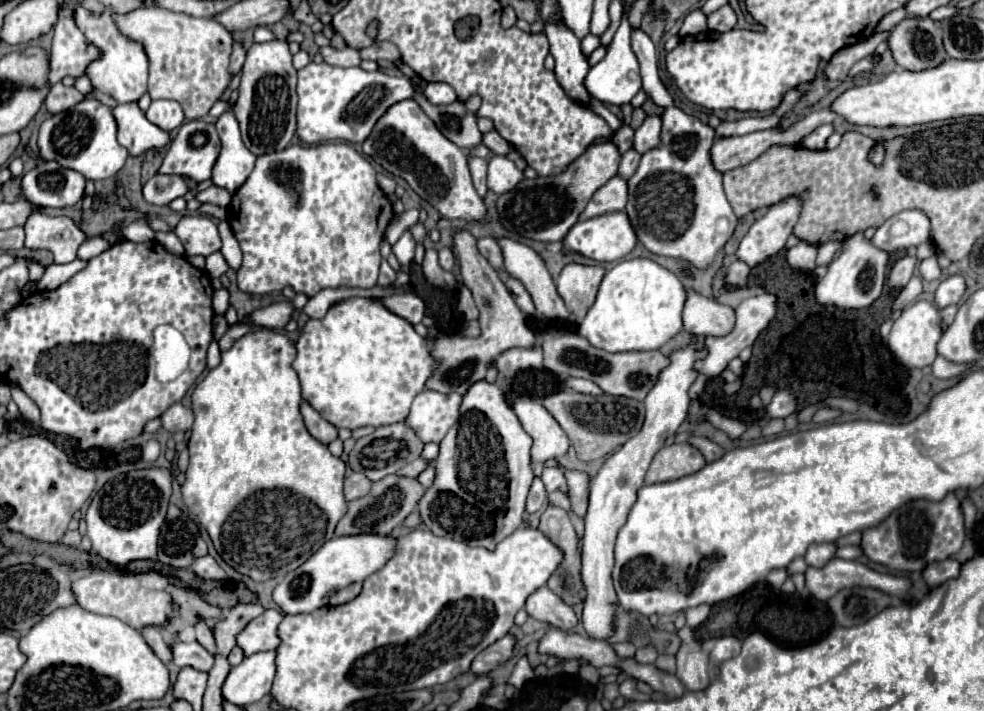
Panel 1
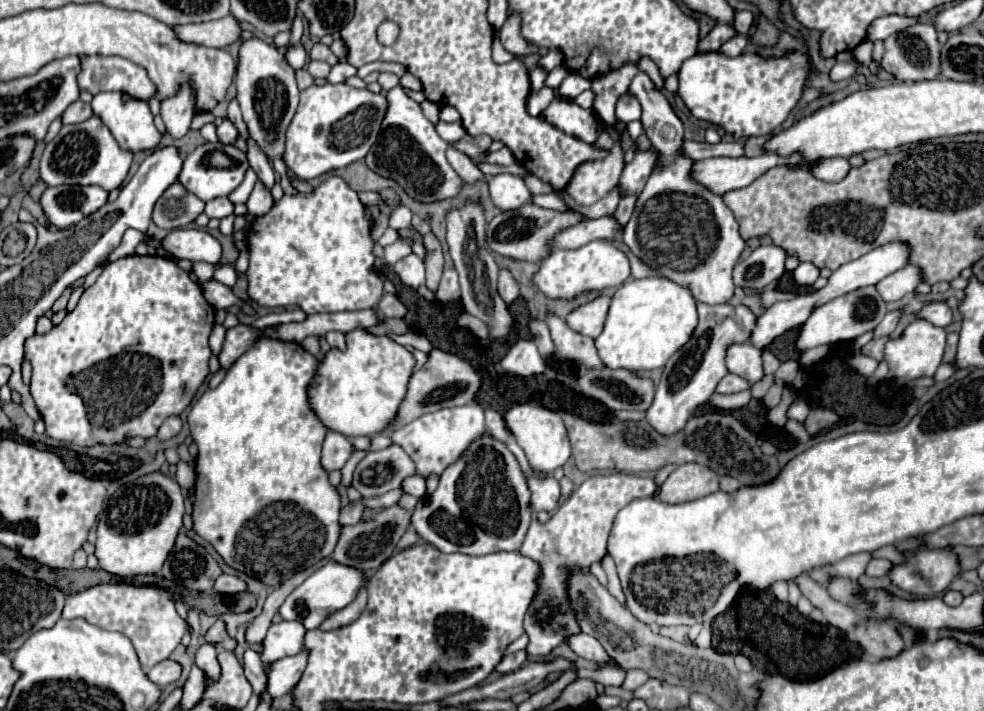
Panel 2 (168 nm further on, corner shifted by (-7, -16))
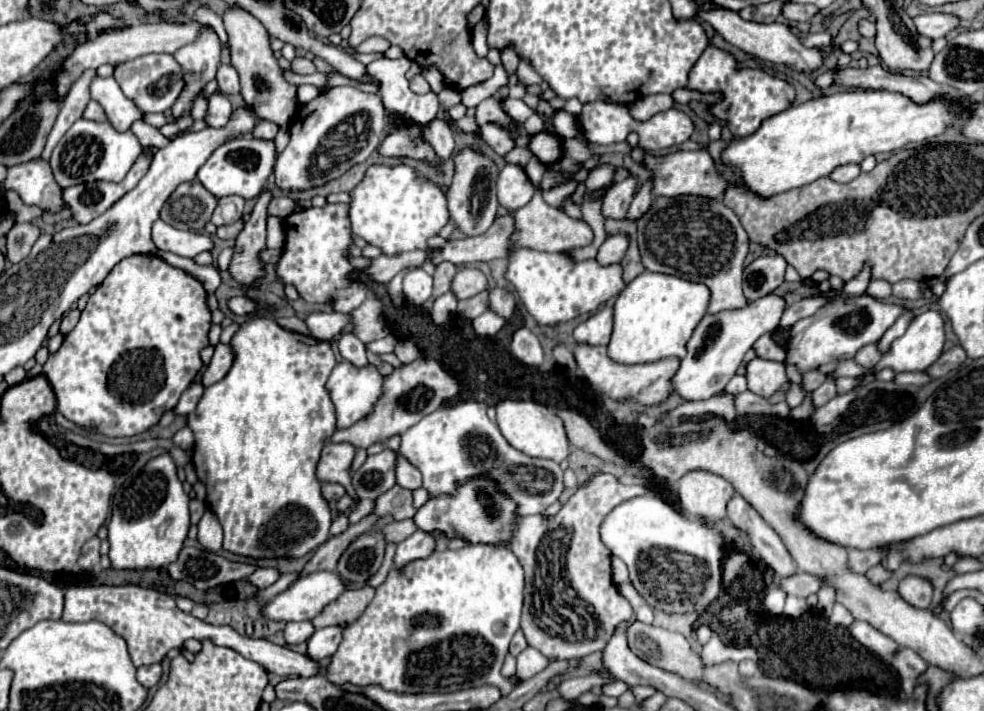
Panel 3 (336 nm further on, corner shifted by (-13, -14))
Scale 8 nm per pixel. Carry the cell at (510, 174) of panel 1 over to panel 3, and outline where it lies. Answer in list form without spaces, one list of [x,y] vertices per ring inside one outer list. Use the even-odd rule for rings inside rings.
[[[505,164],[497,178],[497,198],[499,204],[507,210],[523,208],[535,194],[531,180],[527,178],[525,170],[515,164]]]

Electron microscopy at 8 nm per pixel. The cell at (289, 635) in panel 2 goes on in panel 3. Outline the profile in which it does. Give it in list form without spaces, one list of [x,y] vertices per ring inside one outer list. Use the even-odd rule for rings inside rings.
[[[287,622],[283,634],[285,634],[285,642],[289,646],[293,644],[301,644],[301,642],[307,642],[311,638],[311,634],[315,632],[313,624],[311,622]]]

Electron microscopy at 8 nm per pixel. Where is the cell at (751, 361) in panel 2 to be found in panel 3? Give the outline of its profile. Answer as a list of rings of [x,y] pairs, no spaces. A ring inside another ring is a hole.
[[[753,358],[745,364],[745,378],[749,384],[749,390],[757,396],[769,398],[777,390],[789,388],[789,378],[785,376],[785,364],[765,360],[765,358]]]

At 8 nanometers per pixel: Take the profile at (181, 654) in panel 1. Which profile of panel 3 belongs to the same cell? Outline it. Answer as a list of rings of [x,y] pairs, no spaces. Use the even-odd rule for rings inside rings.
[[[155,664],[155,666],[141,666],[141,668],[137,668],[137,678],[139,678],[139,682],[141,682],[143,686],[147,686],[147,688],[159,684],[161,676],[163,676],[163,668],[161,668],[161,664]]]

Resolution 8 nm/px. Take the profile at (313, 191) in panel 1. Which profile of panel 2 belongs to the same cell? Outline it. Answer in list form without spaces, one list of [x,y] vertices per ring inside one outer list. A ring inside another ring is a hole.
[[[331,176],[327,182],[317,186],[313,194],[285,194],[273,204],[271,212],[257,218],[249,230],[249,298],[259,306],[299,306],[307,314],[351,312],[377,306],[383,296],[383,282],[373,268],[375,256],[369,238],[371,222],[365,218],[363,210],[365,206],[357,198],[357,192],[353,192],[339,176]]]

